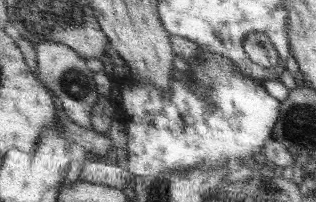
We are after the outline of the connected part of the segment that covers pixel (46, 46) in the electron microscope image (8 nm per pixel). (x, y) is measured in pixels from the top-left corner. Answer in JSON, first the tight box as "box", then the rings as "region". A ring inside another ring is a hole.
{"box":[34,41,99,130],"region":[[[41,41],[34,49],[37,55],[37,70],[34,73],[37,78],[41,78],[41,82],[45,82],[45,86],[49,86],[49,90],[61,100],[63,110],[75,124],[87,130],[93,129],[91,106],[95,104],[99,94],[93,79],[94,72],[89,69],[85,58],[60,42]]]}

